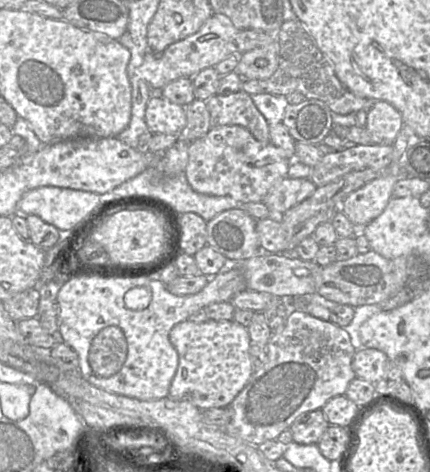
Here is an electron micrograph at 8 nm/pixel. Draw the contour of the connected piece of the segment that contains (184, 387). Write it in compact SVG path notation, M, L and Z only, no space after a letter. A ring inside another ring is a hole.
M187 319L172 328L169 339L179 357L178 367L168 392L168 397L173 400L187 400L201 410L226 407L232 403L253 374L249 352L251 339L248 329L234 320L210 319L197 323Z

